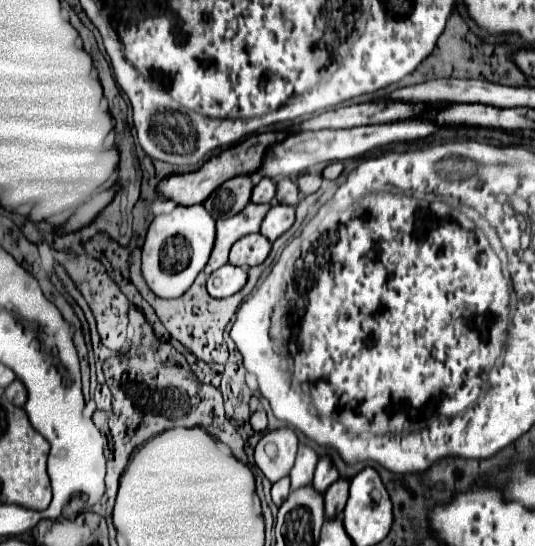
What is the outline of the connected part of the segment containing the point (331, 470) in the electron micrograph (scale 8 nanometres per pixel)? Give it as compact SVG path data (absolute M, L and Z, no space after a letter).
M323 456L323 458L319 458L319 462L317 462L317 468L315 468L315 478L313 478L313 486L319 490L319 492L325 492L335 480L339 478L339 472L337 472L337 468L335 468L335 464L327 458L327 456Z

